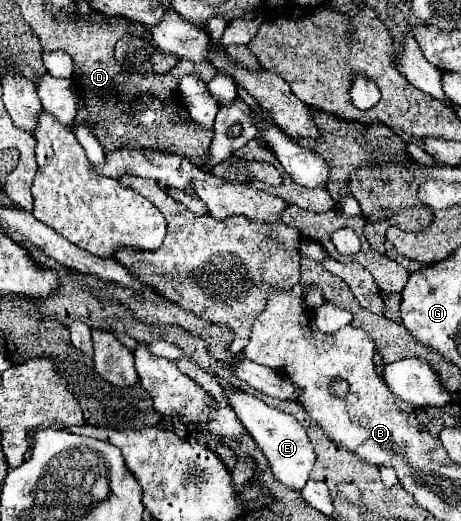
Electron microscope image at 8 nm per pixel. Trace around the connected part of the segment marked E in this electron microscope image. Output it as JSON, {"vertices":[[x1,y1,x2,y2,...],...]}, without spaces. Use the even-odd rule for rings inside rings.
{"vertices":[[225,388,225,392,229,396,231,408,235,410,239,420,247,428,247,432,253,436,253,440,257,442,257,446,261,448,261,452,269,460,273,476,281,484,285,484,287,488,293,488,293,490,301,492,301,488,309,480,309,472,311,472,311,468,315,464,315,452,311,448,311,442,309,442,303,426,291,414,281,412,277,408,271,408,265,402,261,402,259,398,247,394,247,392,229,390,229,388]]}

